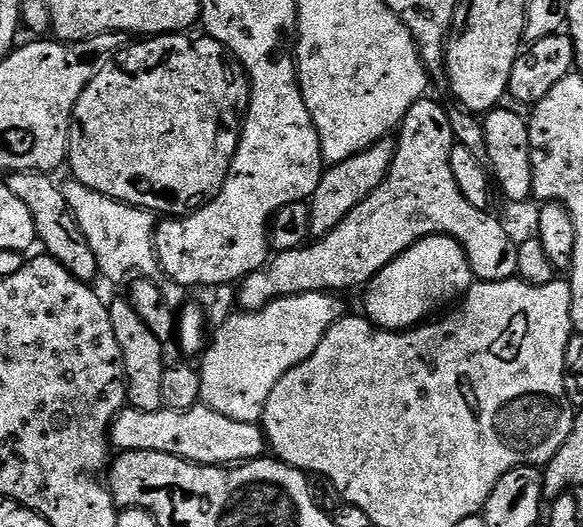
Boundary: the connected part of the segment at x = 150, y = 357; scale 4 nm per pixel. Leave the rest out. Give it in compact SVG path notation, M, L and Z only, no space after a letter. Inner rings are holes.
M128 299L112 301L109 304L111 314L111 330L115 330L115 342L119 342L119 350L123 354L125 367L125 395L130 408L138 408L141 412L160 412L163 407L163 374L167 367L166 349L147 330L147 326L139 319L139 314L131 307Z

